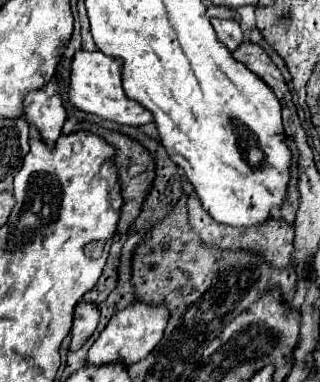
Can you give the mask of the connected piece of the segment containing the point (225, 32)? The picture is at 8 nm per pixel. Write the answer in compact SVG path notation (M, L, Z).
M211 19L211 25L231 53L245 41L245 35L235 19Z

